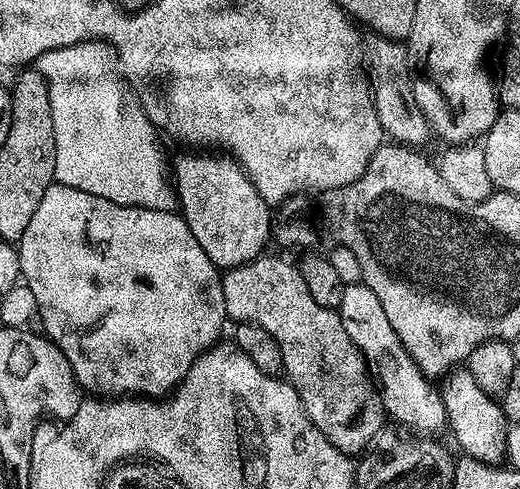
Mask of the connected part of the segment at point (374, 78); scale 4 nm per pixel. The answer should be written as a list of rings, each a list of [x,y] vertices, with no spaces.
[[[374,34],[368,40],[368,79],[370,94],[374,98],[376,118],[380,118],[383,133],[393,143],[422,146],[432,136],[430,124],[420,110],[414,93],[414,80],[410,77],[410,50],[401,39]]]

